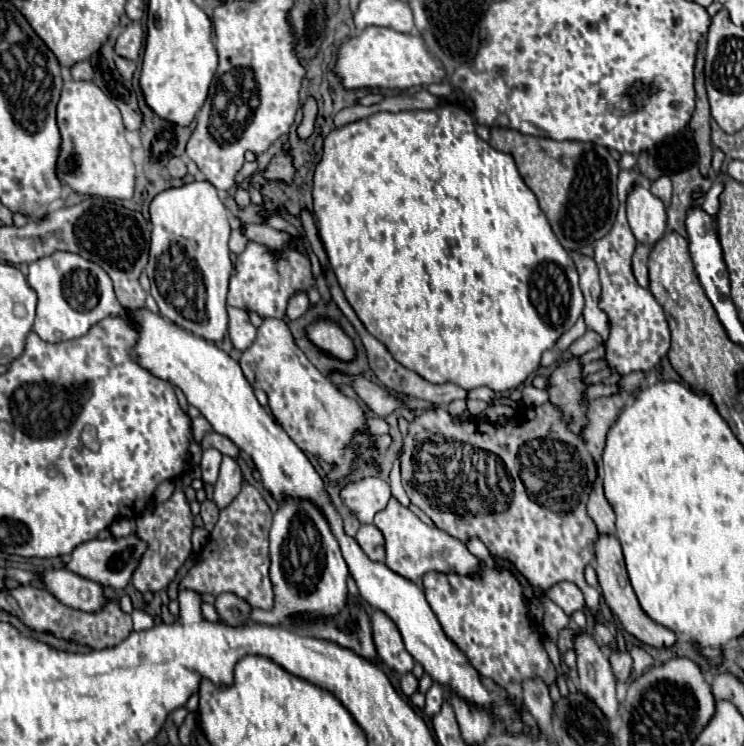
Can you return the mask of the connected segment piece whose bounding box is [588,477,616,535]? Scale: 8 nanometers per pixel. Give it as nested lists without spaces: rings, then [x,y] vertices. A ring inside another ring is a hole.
[[[600,477],[596,479],[592,495],[590,495],[590,501],[588,501],[588,515],[596,523],[598,533],[602,533],[602,535],[614,535],[616,533],[616,529],[614,529],[614,519],[616,517],[614,517],[614,511],[612,511],[610,503],[604,497],[604,489],[602,489],[602,479]]]

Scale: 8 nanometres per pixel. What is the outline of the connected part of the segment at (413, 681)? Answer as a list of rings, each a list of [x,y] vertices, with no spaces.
[[[406,673],[406,675],[402,675],[402,679],[400,679],[400,689],[402,689],[402,693],[404,695],[412,695],[416,689],[418,689],[418,679],[412,675],[412,673]]]

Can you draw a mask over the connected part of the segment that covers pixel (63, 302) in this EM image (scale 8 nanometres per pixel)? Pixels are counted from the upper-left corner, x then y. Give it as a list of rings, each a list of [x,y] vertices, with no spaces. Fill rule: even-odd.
[[[56,251],[30,263],[28,283],[38,293],[34,331],[48,343],[82,337],[94,323],[102,321],[104,317],[124,315],[124,307],[114,295],[108,273],[98,263],[88,261],[78,253]]]

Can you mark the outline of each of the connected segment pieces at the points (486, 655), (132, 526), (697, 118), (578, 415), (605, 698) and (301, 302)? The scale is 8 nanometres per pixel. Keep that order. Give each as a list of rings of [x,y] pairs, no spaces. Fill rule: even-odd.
[[[480,561],[478,577],[428,571],[422,577],[422,587],[446,637],[466,655],[482,677],[490,677],[508,693],[510,703],[516,707],[524,705],[522,683],[526,679],[540,677],[546,685],[556,681],[556,669],[544,649],[540,633],[534,629],[522,585],[510,569],[502,565],[488,567]]]
[[[118,519],[110,525],[110,531],[114,537],[128,537],[136,531],[136,523],[134,519]]]
[[[698,49],[696,55],[696,109],[690,119],[690,129],[698,147],[700,157],[700,171],[708,175],[710,159],[712,159],[712,145],[710,145],[710,105],[704,89],[704,49]]]
[[[572,357],[568,363],[560,363],[558,369],[550,375],[550,403],[560,407],[564,413],[564,421],[570,423],[570,429],[574,433],[580,433],[580,429],[588,423],[584,413],[584,401],[582,401],[582,391],[586,385],[580,381],[582,367],[576,357]]]
[[[588,635],[574,637],[574,649],[578,653],[580,691],[592,699],[608,719],[614,719],[620,705],[616,699],[616,679],[606,655]]]
[[[298,291],[294,297],[290,297],[288,301],[288,307],[286,307],[286,315],[288,319],[298,319],[306,309],[308,309],[310,301],[308,301],[308,295],[304,291]]]

